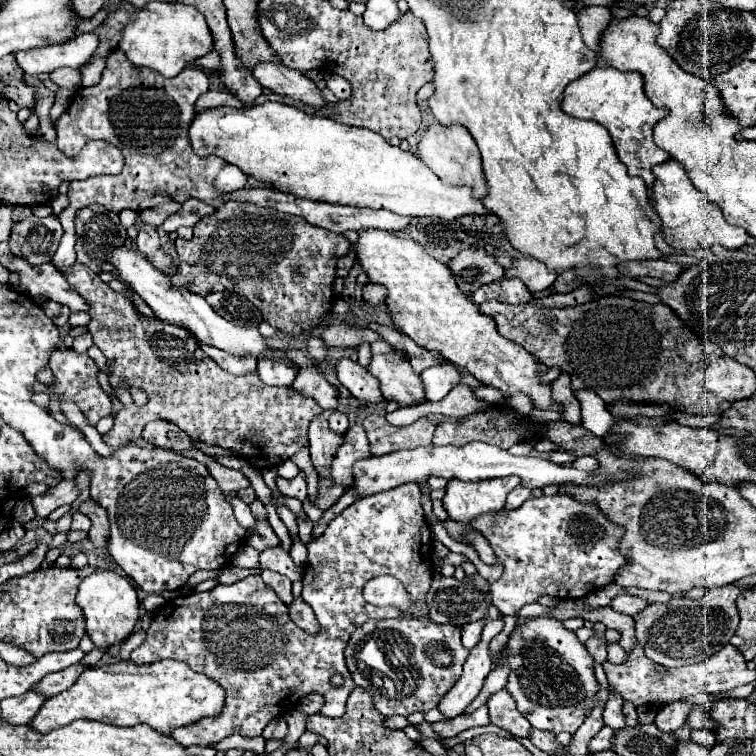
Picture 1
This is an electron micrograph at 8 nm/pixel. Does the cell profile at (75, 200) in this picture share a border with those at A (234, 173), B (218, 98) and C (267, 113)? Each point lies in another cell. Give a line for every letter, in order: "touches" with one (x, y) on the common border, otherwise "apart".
A: touches (217, 188)
B: touches (198, 98)
C: touches (194, 150)

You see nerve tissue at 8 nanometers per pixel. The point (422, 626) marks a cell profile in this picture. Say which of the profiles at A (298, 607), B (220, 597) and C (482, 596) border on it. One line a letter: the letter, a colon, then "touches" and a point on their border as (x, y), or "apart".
A: apart
B: touches (363, 623)
C: touches (442, 624)

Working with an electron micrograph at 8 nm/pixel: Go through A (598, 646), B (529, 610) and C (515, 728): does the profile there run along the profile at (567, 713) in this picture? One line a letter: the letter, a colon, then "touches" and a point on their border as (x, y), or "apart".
A: touches (589, 652)
B: touches (540, 615)
C: touches (518, 709)

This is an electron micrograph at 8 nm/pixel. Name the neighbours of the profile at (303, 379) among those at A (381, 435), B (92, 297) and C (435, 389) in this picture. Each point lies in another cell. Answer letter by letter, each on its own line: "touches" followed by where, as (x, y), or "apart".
A: apart
B: touches (308, 396)
C: apart

